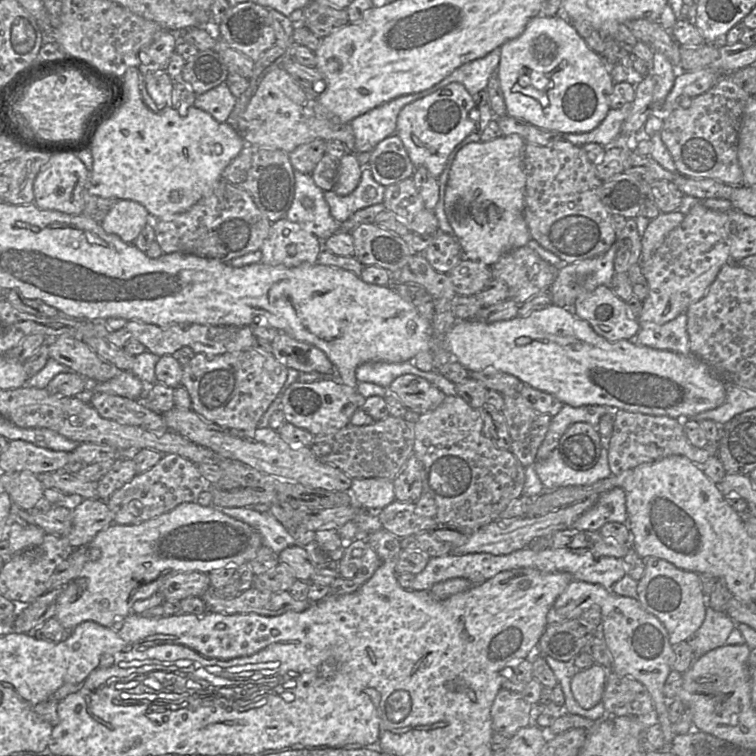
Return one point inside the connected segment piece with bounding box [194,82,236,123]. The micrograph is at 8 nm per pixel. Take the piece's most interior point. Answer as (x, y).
(219, 102)

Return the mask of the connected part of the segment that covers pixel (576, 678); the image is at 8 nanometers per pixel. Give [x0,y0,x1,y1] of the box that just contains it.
[571,663,607,709]

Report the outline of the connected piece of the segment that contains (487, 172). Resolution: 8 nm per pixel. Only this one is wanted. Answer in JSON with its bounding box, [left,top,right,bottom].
[445,134,531,264]

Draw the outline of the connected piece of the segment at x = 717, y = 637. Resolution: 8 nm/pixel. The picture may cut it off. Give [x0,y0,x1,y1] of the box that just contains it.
[693,607,736,661]

